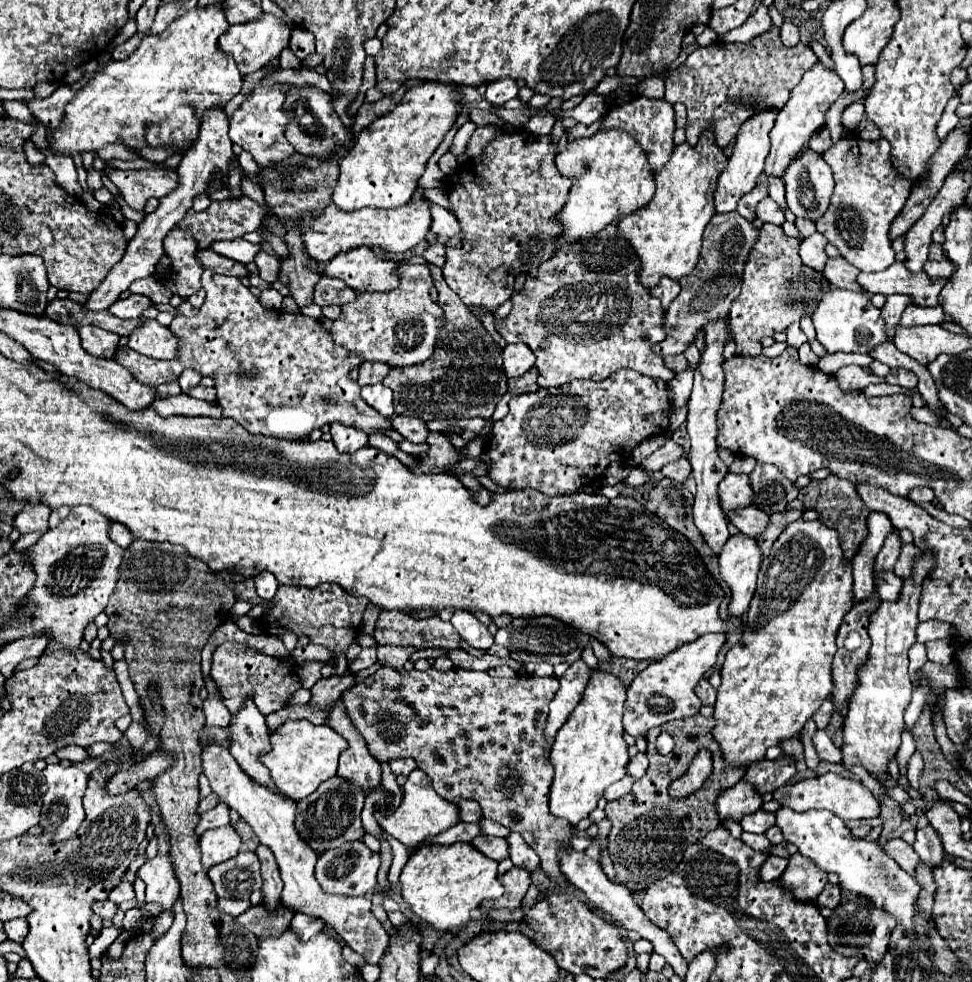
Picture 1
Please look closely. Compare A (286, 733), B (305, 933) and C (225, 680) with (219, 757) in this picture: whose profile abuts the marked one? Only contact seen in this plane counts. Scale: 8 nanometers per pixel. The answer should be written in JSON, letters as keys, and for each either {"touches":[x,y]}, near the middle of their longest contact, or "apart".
{"A":{"touches":[286,796]},"B":{"touches":[311,916]},"C":"apart"}

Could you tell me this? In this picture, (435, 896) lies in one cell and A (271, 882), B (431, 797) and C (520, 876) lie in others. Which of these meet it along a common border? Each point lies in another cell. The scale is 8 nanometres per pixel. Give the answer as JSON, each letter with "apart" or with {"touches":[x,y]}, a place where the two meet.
{"A":"apart","B":{"touches":[419,846]},"C":{"touches":[496,898]}}

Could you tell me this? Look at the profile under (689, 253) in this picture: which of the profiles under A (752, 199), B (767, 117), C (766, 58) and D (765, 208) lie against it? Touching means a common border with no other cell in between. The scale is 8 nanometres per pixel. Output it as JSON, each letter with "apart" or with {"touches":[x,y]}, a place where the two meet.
{"A":"apart","B":{"touches":[716,185]},"C":{"touches":[701,135]},"D":"apart"}

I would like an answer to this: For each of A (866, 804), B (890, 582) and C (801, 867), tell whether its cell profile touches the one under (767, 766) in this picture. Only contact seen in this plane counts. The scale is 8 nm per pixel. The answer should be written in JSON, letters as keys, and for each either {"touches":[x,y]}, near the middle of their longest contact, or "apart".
{"A":{"touches":[781,786]},"B":"apart","C":"apart"}

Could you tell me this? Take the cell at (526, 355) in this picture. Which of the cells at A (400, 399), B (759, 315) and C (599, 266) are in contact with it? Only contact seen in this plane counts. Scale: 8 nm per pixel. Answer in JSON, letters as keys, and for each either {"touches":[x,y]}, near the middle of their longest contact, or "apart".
{"A":{"touches":[502,365]},"B":"apart","C":{"touches":[529,348]}}

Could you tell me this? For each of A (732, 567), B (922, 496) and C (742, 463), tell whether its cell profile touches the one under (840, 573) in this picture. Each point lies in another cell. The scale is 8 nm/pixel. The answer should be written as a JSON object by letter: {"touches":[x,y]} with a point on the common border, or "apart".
{"A":{"touches":[755,587]},"B":"apart","C":"apart"}

